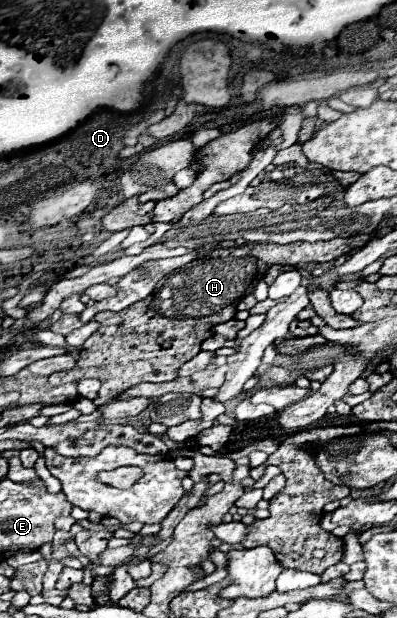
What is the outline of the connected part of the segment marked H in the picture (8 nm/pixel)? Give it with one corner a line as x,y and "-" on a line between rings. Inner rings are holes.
376,232
359,234
349,238
334,238
317,243
291,243
291,245
241,245
231,249
217,249
209,257
199,257
181,271
171,273
165,281
159,281
157,289
145,297
145,301
133,303
131,307
113,313
101,311
95,315
99,321
99,331
89,337
83,345
77,365
69,371
53,373
48,377
51,386
58,386
85,377
101,381
95,405
113,401
125,389
141,381
171,381
177,377
177,369
199,353
199,345
211,337
211,329
219,323
231,319
237,313
237,303
249,295
267,269
275,263
279,265
305,265
305,263
327,263
341,255
347,255
356,247
365,246
-
165,341
171,341
165,347

